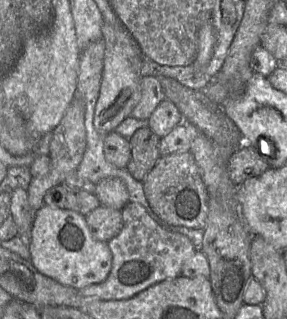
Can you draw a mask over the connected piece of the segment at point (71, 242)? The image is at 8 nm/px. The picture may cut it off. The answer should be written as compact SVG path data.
M43 204L35 213L29 239L30 262L43 275L74 289L103 282L112 267L107 242L95 239L85 216Z

